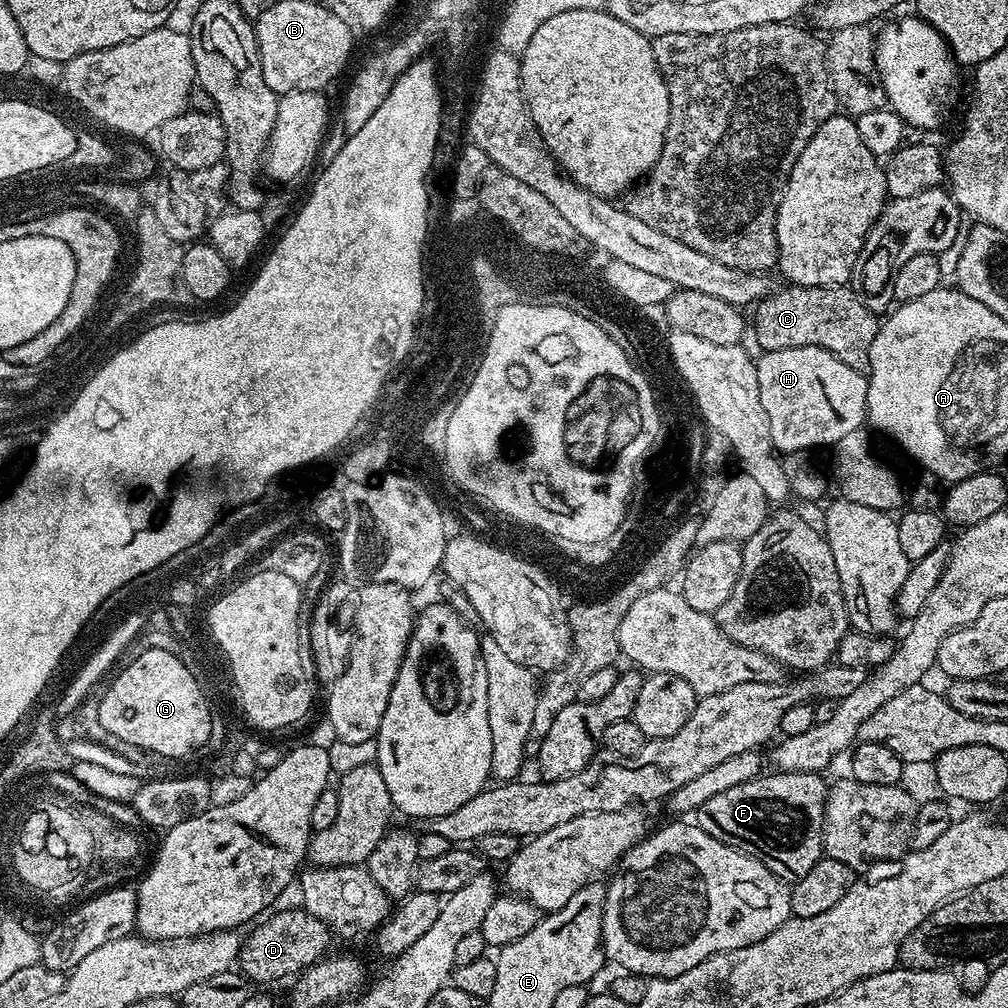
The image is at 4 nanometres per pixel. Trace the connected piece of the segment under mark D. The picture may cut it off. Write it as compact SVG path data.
M303 906L284 908L281 912L275 912L265 915L251 929L253 932L243 937L240 946L238 968L253 985L272 984L275 980L286 979L287 976L299 976L311 964L317 964L325 959L329 951L328 943L334 940L326 922L322 922L322 918L314 918L314 914L310 914Z

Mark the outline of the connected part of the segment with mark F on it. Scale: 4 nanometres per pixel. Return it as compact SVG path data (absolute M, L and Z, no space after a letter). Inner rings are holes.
M769 771L742 786L714 794L694 813L694 822L726 846L752 856L779 880L794 885L824 856L824 807L829 785L819 772Z

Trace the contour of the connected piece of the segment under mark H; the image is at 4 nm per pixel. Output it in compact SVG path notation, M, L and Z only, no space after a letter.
M814 346L764 352L761 357L756 360L758 394L762 394L762 410L766 410L766 418L770 418L770 438L774 442L777 452L781 454L787 454L787 452L804 452L807 448L820 448L823 444L835 446L839 440L846 438L846 434L858 430L865 423L868 414L868 377L865 373L858 370L850 370L850 366L846 366L846 362L842 362L834 354L830 354L826 350L815 348Z

